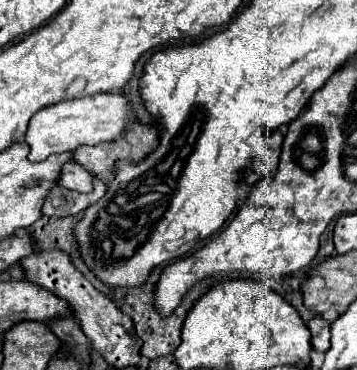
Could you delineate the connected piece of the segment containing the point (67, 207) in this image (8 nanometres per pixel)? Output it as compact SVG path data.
M96 177L94 181L98 181L98 187L94 187L92 193L78 193L78 191L70 191L70 189L56 185L44 201L44 207L42 207L44 215L70 217L70 215L78 215L80 211L86 211L90 203L96 203L106 193L106 185Z

